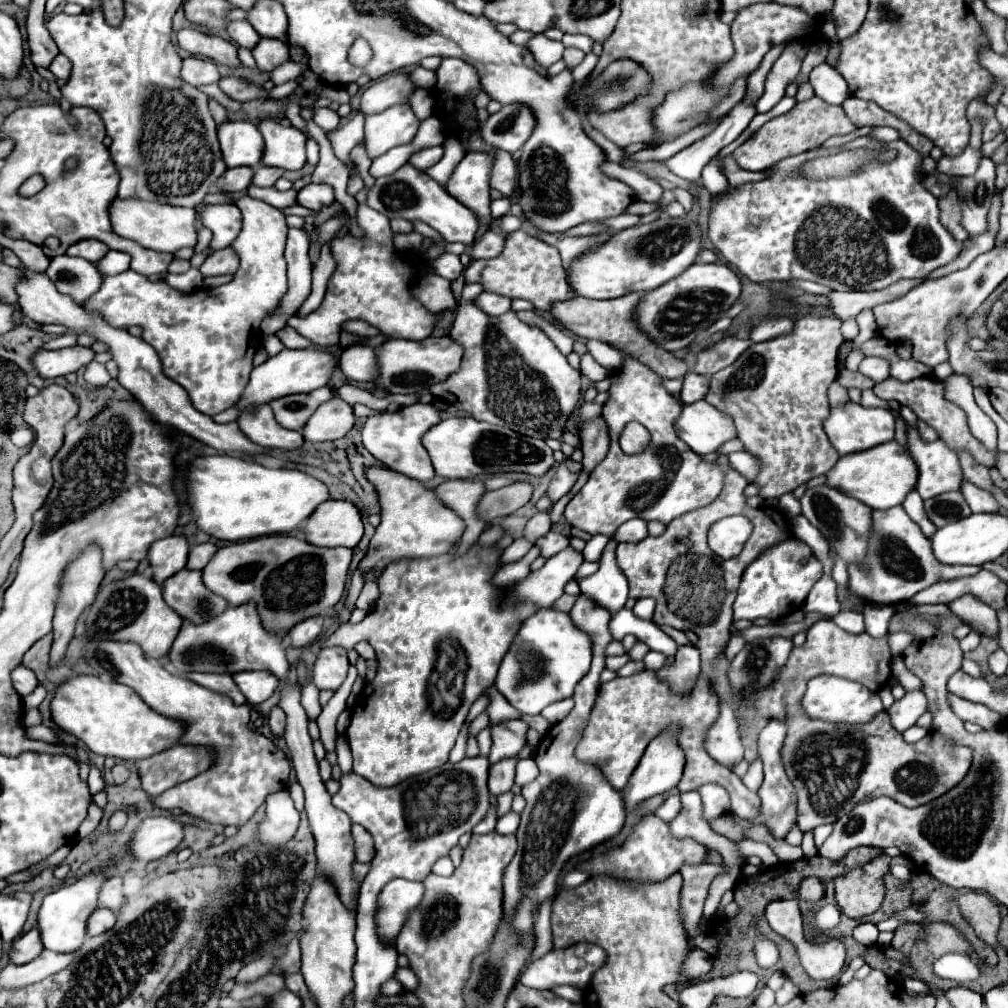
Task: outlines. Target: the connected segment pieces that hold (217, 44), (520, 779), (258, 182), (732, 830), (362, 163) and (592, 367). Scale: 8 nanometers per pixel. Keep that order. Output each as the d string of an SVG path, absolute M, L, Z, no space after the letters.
M196 29L178 31L178 45L192 55L212 59L214 63L228 65L230 69L238 69L242 65L238 59L238 47L234 43L214 35L204 35Z
M520 759L518 767L516 767L516 783L518 785L526 785L532 779L536 779L538 775L538 767L534 763L534 759Z
M260 165L260 167L256 167L256 169L254 169L252 185L256 185L256 187L272 187L272 185L282 177L282 173L284 173L284 169Z
M728 813L728 815L722 815L720 819L714 819L710 827L712 827L716 833L720 833L720 835L732 839L732 841L740 841L740 839L744 839L744 835L742 835L736 819L738 819L736 815Z
M356 146L350 153L351 162L358 167L358 173L364 185L370 189L374 185L375 179L369 174L372 160L368 157L364 146Z
M588 353L586 355L582 355L582 365L580 365L580 371L582 371L582 375L586 375L590 381L602 381L602 379L606 379L610 373L602 367L602 365L598 365Z

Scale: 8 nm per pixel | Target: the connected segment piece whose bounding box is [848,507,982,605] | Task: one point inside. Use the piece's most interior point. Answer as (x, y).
(901, 564)

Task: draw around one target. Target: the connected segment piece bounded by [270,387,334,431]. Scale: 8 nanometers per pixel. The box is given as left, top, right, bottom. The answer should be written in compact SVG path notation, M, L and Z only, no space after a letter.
M320 387L312 393L286 395L282 399L272 401L270 407L276 415L276 421L282 427L300 431L304 427L304 423L308 423L308 419L314 415L314 411L332 397L334 397L334 391L330 387Z

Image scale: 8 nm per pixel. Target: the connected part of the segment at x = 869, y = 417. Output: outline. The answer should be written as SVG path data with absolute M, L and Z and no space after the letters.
M846 401L836 407L830 407L830 415L828 415L828 419L824 419L822 427L824 427L832 447L838 451L838 455L864 451L874 445L892 441L892 437L894 437L894 417L890 411L880 409L880 407L862 407L860 403L854 403L854 401Z

